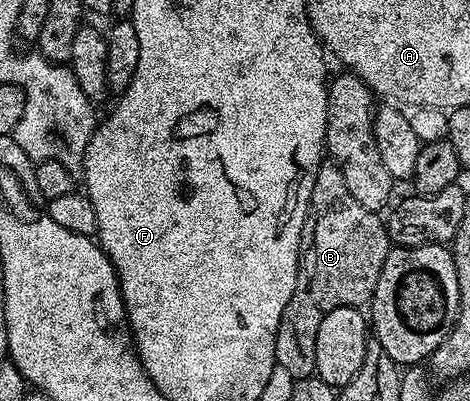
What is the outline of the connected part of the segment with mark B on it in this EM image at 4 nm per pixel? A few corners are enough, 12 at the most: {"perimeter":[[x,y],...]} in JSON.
{"perimeter":[[320,163],[275,363],[315,375],[317,326],[370,301],[384,217]]}

